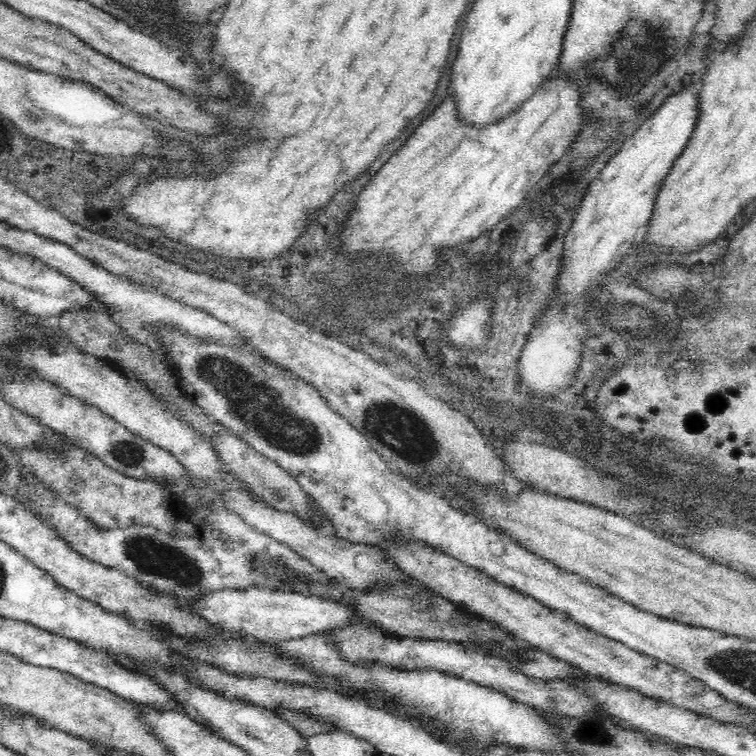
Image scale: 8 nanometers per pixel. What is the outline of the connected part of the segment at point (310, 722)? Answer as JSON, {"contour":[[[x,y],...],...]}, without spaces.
{"contour":[[[278,705],[273,712],[278,718],[281,718],[294,728],[294,730],[297,730],[298,734],[305,739],[309,736],[326,734],[326,732],[341,731],[340,727],[338,727],[334,721],[328,721],[322,719],[322,717],[316,717],[316,715],[310,715],[310,713],[306,713],[306,711],[298,711],[298,709],[292,707],[282,707],[282,705]]]}

